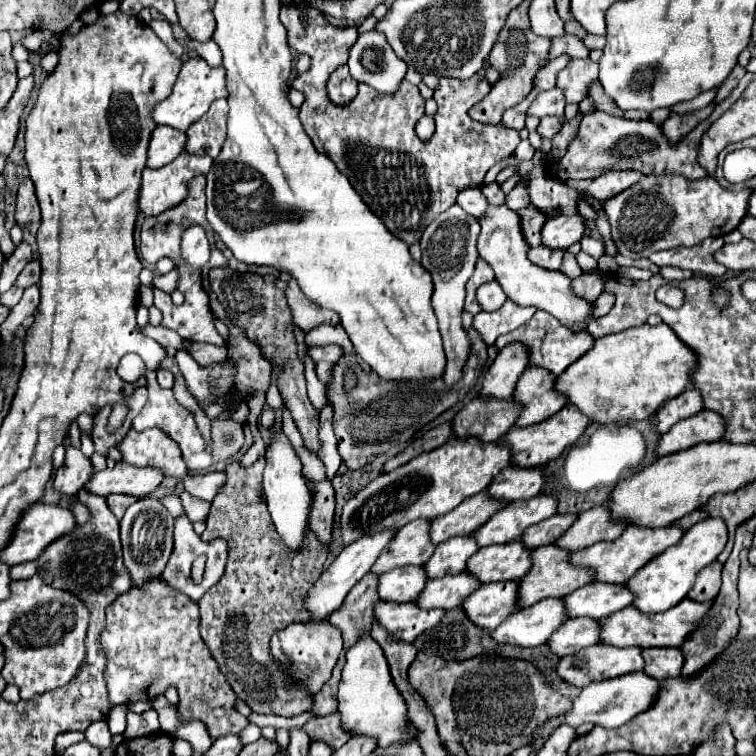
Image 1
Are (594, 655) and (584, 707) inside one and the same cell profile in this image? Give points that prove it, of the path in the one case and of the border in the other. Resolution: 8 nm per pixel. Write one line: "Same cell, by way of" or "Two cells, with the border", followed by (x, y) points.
Two cells, with the border (582, 689), (595, 682), (604, 682), (605, 680), (624, 676), (625, 674), (643, 671)

